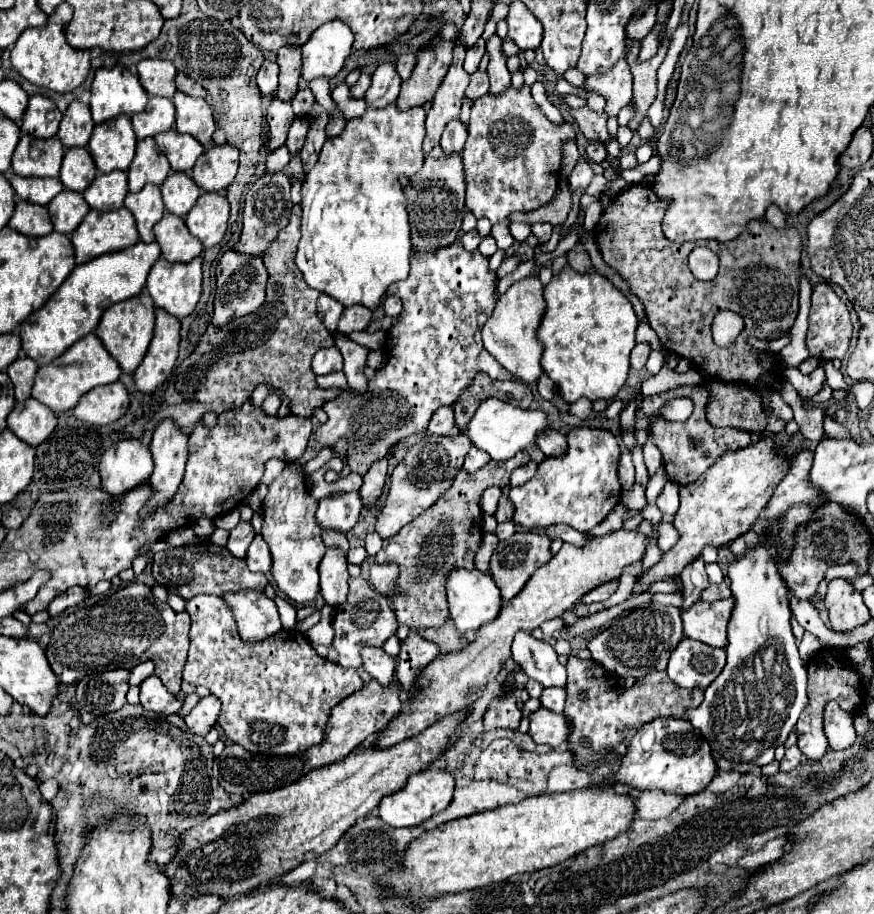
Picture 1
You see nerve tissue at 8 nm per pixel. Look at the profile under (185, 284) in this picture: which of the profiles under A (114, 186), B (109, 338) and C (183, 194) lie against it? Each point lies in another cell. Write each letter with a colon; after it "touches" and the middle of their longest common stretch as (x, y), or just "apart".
A: apart
B: touches (150, 297)
C: apart

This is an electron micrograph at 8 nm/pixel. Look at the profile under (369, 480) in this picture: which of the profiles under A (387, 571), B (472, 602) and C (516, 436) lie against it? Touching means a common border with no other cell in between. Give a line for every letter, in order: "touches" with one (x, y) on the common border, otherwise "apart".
A: apart
B: apart
C: apart

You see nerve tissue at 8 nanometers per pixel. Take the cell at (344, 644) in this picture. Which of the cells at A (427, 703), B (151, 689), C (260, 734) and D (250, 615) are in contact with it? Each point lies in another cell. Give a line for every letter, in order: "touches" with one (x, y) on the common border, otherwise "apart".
A: apart
B: apart
C: touches (344, 666)
D: apart

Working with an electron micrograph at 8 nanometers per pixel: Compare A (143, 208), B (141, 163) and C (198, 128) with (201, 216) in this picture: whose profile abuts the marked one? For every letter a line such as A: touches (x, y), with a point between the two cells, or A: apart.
A: apart
B: apart
C: apart

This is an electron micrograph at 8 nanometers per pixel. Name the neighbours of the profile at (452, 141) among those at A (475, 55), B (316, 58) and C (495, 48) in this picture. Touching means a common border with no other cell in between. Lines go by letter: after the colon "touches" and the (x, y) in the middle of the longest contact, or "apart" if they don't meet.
A: apart
B: apart
C: apart

